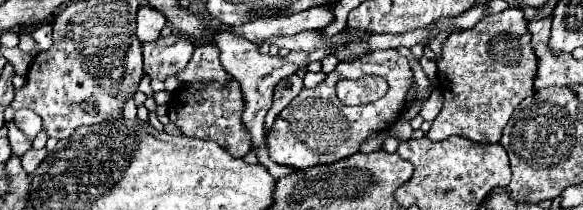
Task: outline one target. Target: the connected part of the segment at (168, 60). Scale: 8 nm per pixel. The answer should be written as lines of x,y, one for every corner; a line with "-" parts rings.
159,36
155,42
143,44
143,70
151,78
165,80
171,74
177,74
189,62
195,44
181,36

